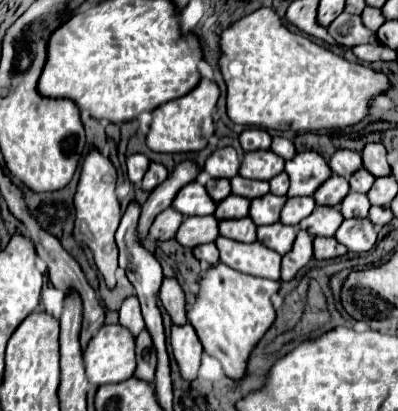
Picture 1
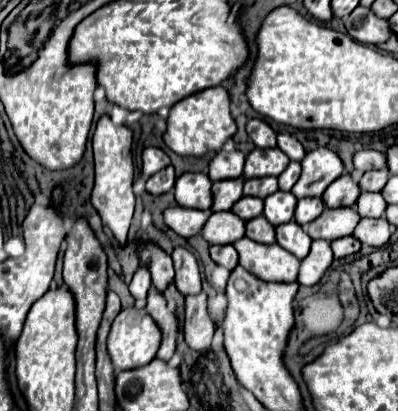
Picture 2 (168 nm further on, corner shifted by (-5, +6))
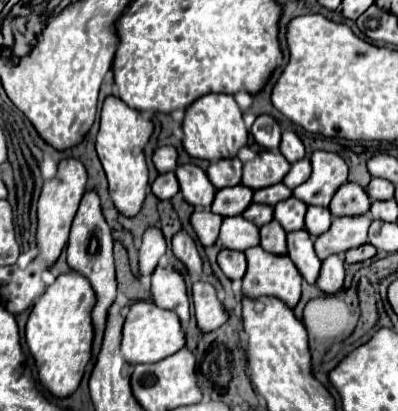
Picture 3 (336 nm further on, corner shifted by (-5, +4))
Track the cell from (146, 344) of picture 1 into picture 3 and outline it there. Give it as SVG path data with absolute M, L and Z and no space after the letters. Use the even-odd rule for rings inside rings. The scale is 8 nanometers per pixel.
M157 266L151 276L151 294L155 306L175 312L181 324L189 322L189 298L185 292L185 280L179 272Z

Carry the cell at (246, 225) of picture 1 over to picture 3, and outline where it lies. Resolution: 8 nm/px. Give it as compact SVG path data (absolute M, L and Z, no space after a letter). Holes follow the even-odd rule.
M277 220L269 222L267 226L261 228L261 248L271 252L271 254L285 254L285 230Z

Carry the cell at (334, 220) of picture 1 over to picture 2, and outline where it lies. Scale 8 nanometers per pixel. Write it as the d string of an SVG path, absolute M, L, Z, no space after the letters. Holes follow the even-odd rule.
M325 208L323 214L309 224L307 234L313 240L323 238L327 242L333 242L337 238L351 236L355 226L359 224L359 220L361 220L361 216L357 214L355 208L337 208L337 210Z

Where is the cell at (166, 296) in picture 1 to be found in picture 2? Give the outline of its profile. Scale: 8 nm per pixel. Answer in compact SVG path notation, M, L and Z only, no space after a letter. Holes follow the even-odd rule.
M175 246L173 254L175 264L175 284L183 296L195 294L201 290L201 274L197 266L197 258L183 246Z

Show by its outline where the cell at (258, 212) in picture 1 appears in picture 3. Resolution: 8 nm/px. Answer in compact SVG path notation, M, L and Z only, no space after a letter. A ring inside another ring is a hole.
M291 196L283 202L277 202L277 206L273 210L275 210L275 220L283 226L285 232L303 228L303 218L305 218L307 206L303 202L299 202L295 196Z

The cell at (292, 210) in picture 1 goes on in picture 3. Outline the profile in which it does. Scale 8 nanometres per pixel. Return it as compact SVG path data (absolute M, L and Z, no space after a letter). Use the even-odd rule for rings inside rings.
M309 206L305 214L305 230L315 238L323 234L331 226L331 212L329 208L319 208L319 206Z

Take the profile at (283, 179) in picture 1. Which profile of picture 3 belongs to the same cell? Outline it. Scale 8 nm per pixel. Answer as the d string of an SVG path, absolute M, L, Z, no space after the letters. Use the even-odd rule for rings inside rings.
M303 158L303 160L295 162L295 164L291 164L291 170L289 170L289 174L283 178L283 184L285 184L289 190L293 190L295 186L303 184L303 182L309 178L309 174L311 174L311 162L309 162L307 158Z

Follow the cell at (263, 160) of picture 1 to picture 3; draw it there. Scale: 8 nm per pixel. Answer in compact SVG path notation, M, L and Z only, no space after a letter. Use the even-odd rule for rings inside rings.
M261 150L261 152L257 152L257 156L253 160L243 164L241 184L251 190L279 184L283 180L283 176L289 172L289 166L291 164L283 158L283 154L271 152L271 150Z

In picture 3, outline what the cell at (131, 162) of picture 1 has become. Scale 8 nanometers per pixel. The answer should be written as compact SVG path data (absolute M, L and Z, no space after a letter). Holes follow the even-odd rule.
M161 146L153 152L151 156L153 160L153 166L155 170L161 174L161 172L169 172L175 168L175 162L177 162L177 150L173 146Z

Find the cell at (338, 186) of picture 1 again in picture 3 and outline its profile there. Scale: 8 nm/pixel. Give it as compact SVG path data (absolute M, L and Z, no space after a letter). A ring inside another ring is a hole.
M345 182L335 192L335 198L331 200L329 210L333 216L357 216L357 214L367 214L369 206L371 202L365 190L359 184Z

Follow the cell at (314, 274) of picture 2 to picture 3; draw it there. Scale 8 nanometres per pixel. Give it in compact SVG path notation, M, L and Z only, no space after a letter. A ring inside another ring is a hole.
M331 254L331 258L325 258L321 262L321 272L319 278L315 282L315 286L319 290L323 290L325 294L335 294L341 290L343 286L343 278L345 278L345 268L343 268L343 260L337 254Z

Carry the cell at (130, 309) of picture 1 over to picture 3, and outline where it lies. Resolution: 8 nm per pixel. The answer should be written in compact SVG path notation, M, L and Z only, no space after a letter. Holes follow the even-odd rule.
M147 228L139 248L139 276L147 280L157 268L157 260L165 254L165 238L159 228Z

